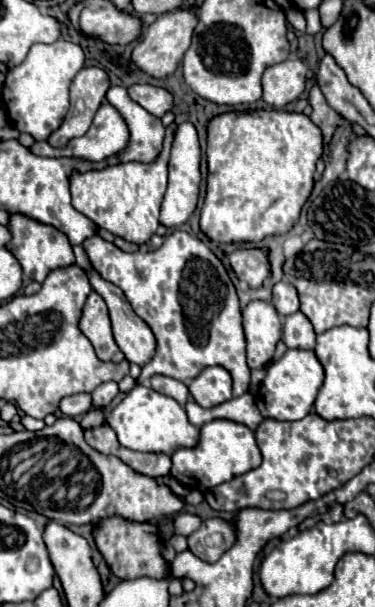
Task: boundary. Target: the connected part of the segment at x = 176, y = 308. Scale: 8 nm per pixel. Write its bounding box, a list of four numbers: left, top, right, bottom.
[82,231,250,397]

